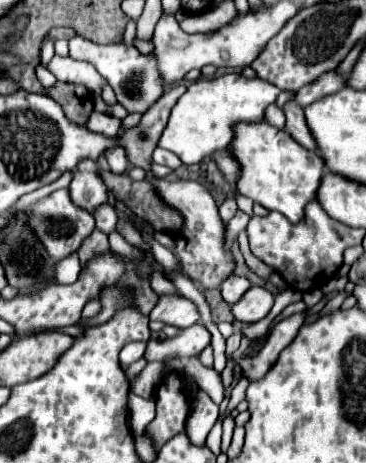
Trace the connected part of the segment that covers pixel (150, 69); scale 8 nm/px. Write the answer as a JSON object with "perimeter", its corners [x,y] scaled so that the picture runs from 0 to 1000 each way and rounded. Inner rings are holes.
{"perimeter":[[[205,76],[189,89],[189,123],[254,136],[309,188],[320,218],[352,244],[396,244],[451,197],[451,175],[440,175],[440,158],[429,149],[429,127],[418,119],[380,114],[363,97],[270,97]]]}

